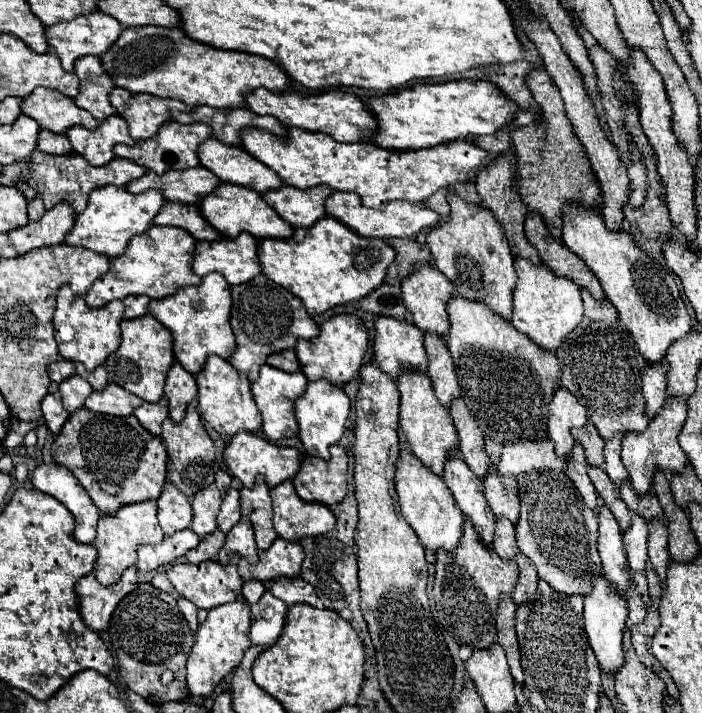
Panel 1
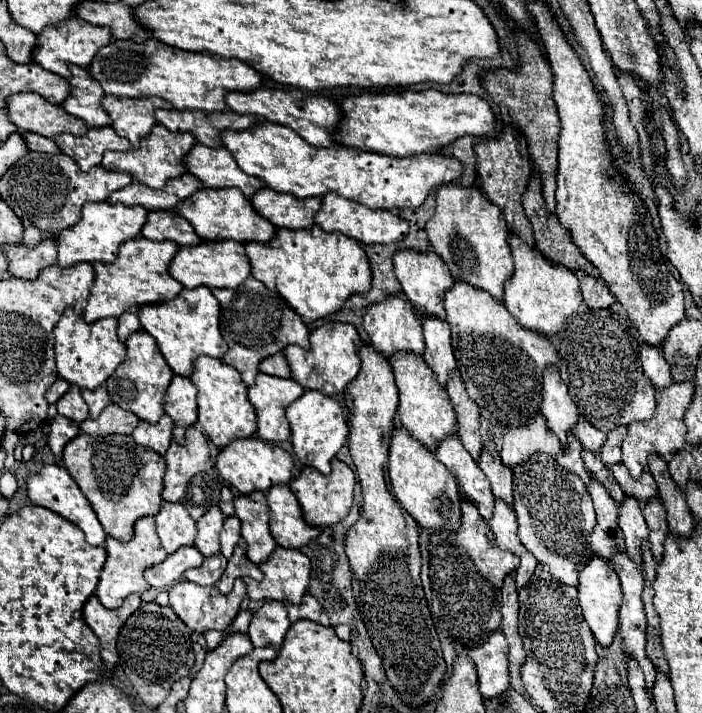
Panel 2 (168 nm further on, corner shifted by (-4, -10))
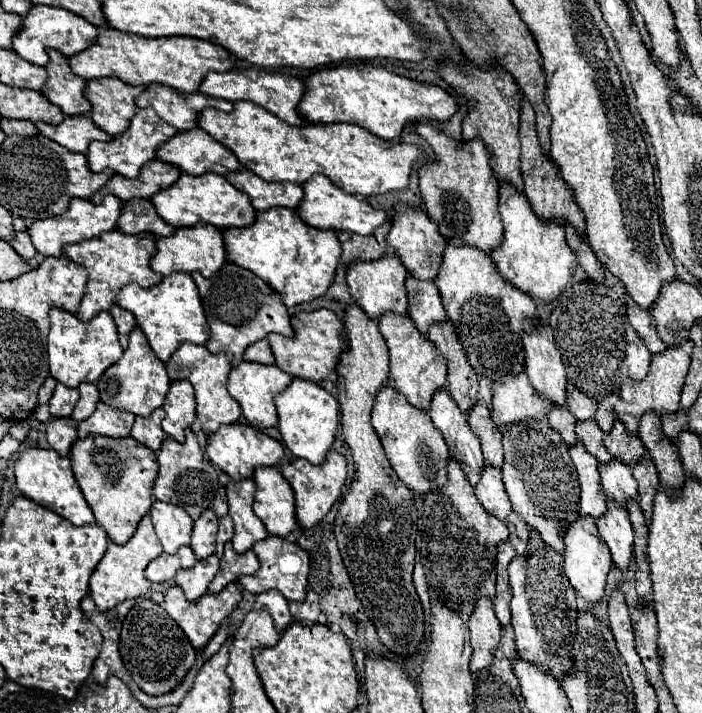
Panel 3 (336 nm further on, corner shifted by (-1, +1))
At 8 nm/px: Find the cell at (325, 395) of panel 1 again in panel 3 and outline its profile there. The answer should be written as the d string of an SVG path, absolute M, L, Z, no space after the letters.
M293 378L287 390L275 398L275 404L279 412L279 432L287 448L299 458L307 458L313 464L321 464L327 452L331 450L337 428L339 428L337 398L331 396L327 390L323 390L315 382Z

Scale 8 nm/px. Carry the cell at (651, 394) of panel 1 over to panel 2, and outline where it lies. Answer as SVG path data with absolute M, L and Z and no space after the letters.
M644 343L642 349L640 349L640 361L642 361L646 377L652 379L656 389L668 387L672 377L670 377L670 367L668 367L666 359L662 357L662 347Z

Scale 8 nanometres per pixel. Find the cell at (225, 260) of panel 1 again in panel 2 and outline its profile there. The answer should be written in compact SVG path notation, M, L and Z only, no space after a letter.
M232 239L226 241L202 241L194 247L180 247L170 263L170 277L180 281L186 289L194 289L198 285L214 287L238 287L250 277L250 263L244 253L244 245Z

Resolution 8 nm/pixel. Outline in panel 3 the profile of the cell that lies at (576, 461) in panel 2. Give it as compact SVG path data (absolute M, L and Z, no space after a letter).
M551 406L549 414L547 414L547 420L551 424L551 428L555 428L563 442L567 442L569 446L575 446L577 444L577 436L575 436L575 416L571 416L571 412L567 408L557 408L557 406Z

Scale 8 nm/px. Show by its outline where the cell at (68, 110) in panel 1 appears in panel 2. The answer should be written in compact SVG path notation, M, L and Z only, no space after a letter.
M18 93L8 97L6 109L8 119L18 127L18 131L32 131L44 137L54 137L58 133L86 133L84 123L78 123L78 119L66 115L60 105L52 105L36 93Z

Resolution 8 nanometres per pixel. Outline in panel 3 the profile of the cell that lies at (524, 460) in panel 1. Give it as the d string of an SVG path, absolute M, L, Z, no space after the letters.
M525 374L505 376L493 384L493 412L497 426L511 426L525 420L545 420L549 404L537 396Z

